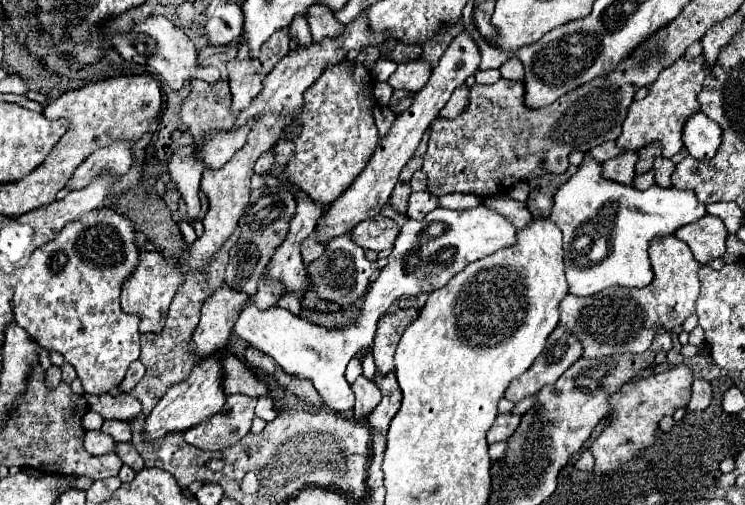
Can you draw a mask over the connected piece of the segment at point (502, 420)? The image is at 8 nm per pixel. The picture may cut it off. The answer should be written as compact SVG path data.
M511 412L499 414L499 416L495 418L493 428L487 432L487 442L493 444L493 442L503 442L503 440L507 440L507 438L515 432L519 420L521 420L521 418L519 418L517 414L511 414Z

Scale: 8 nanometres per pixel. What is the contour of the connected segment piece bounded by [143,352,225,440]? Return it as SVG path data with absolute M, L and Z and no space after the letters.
M219 352L213 354L209 358L203 358L191 372L191 376L181 382L175 384L167 390L167 394L159 400L159 404L153 408L153 412L147 416L145 420L145 428L143 434L147 440L155 440L165 436L167 432L185 432L187 428L191 428L195 422L207 420L211 418L215 412L221 410L225 394L221 390L221 368L219 368Z

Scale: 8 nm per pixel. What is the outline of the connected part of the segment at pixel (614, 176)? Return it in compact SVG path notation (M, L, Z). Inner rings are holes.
M623 152L621 156L603 162L603 176L607 180L629 186L631 180L635 178L635 162L637 162L637 152Z

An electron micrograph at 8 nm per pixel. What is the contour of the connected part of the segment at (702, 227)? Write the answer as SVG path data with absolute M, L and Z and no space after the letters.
M705 214L701 220L679 228L675 236L683 240L691 248L695 260L705 266L715 258L723 258L729 234L717 216Z

